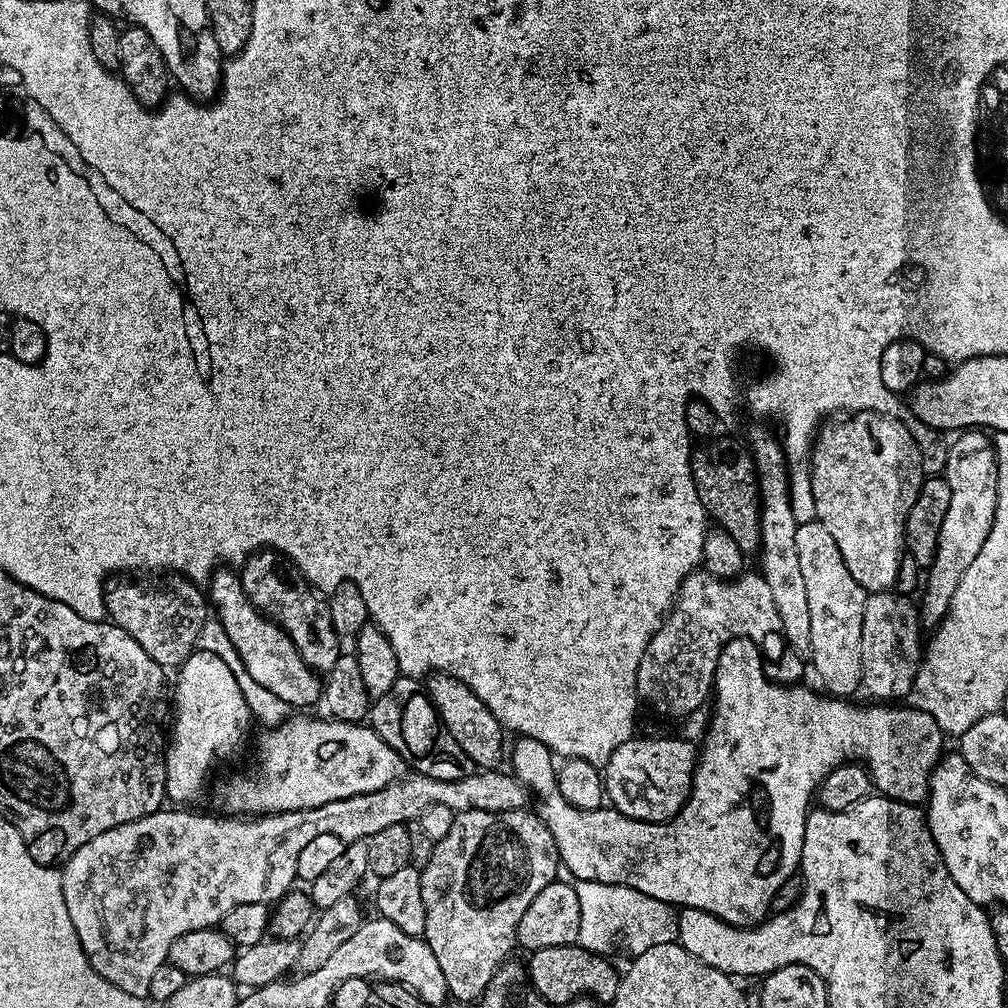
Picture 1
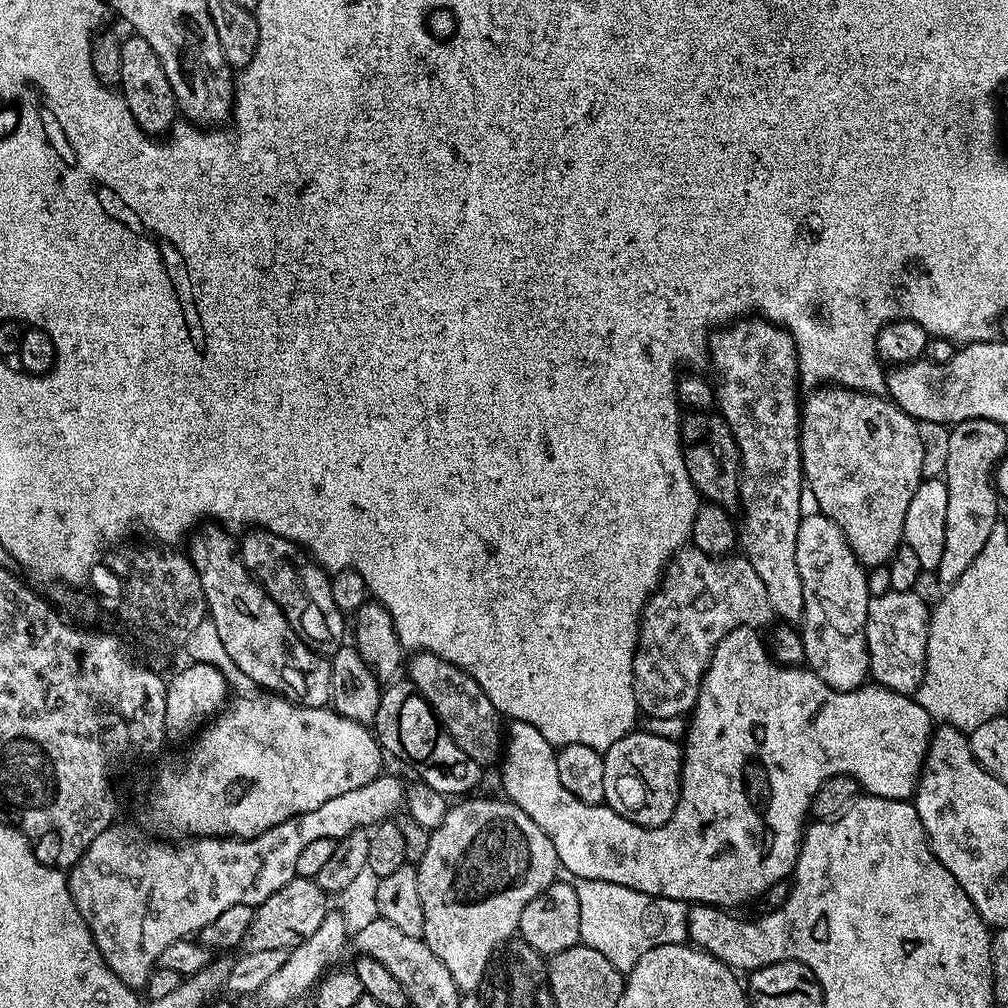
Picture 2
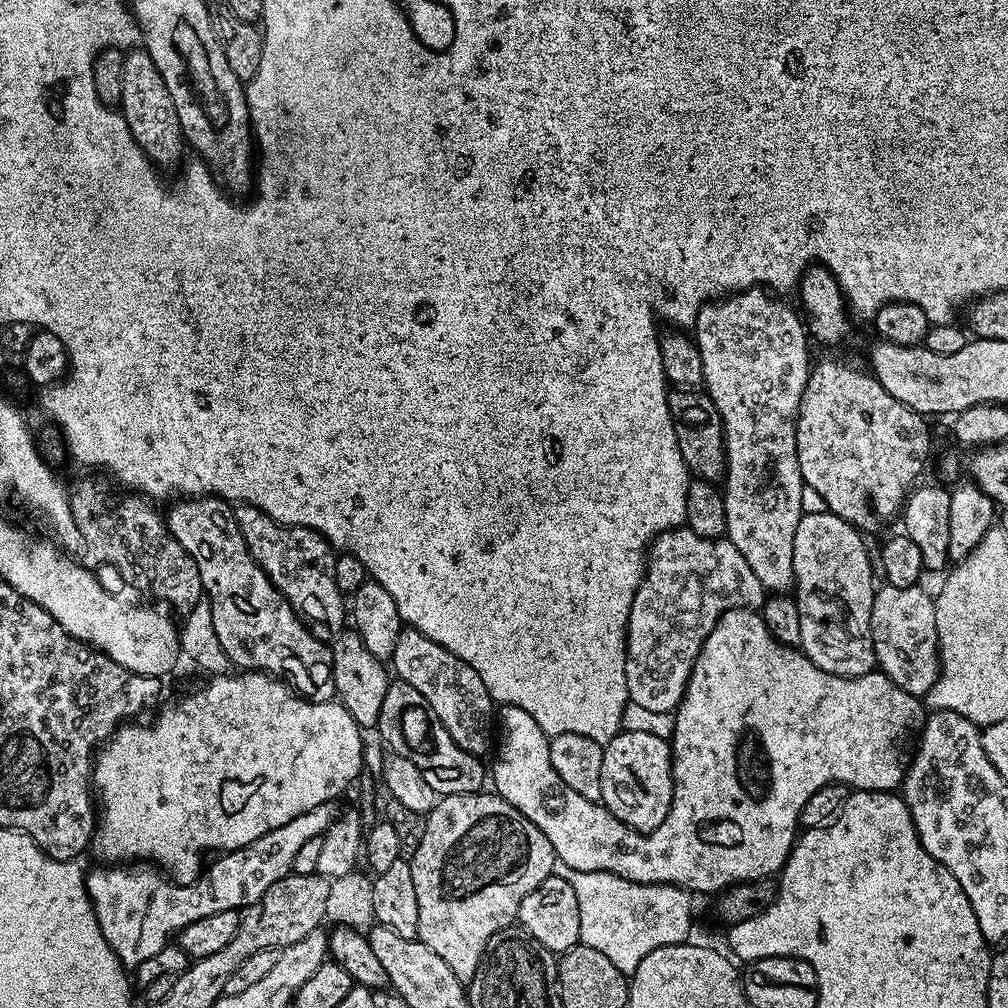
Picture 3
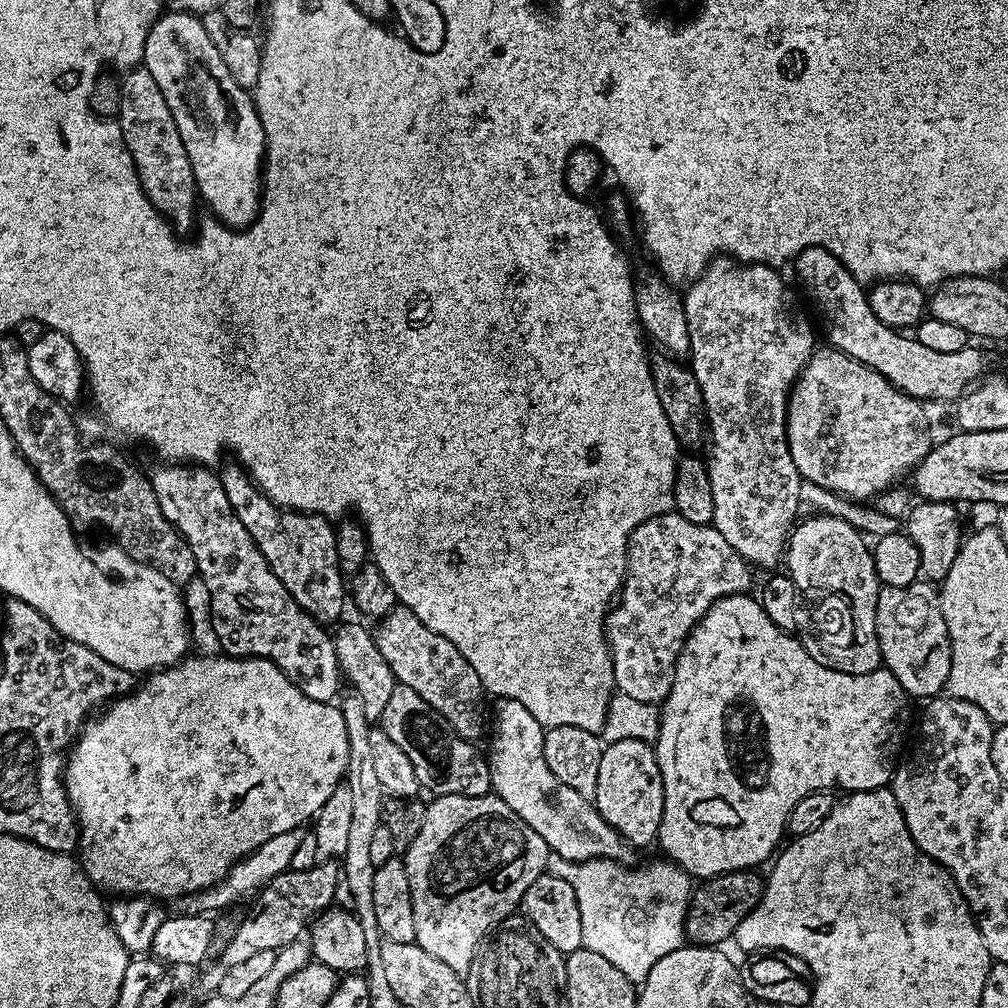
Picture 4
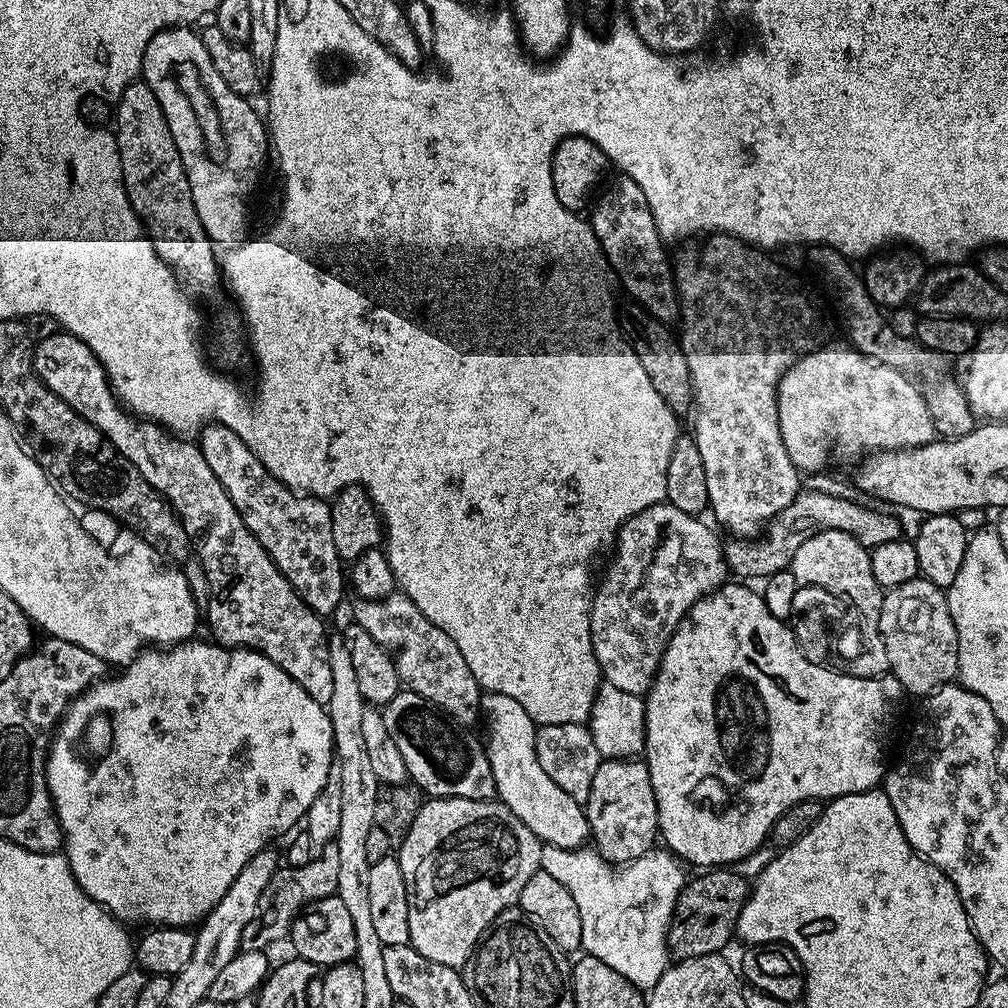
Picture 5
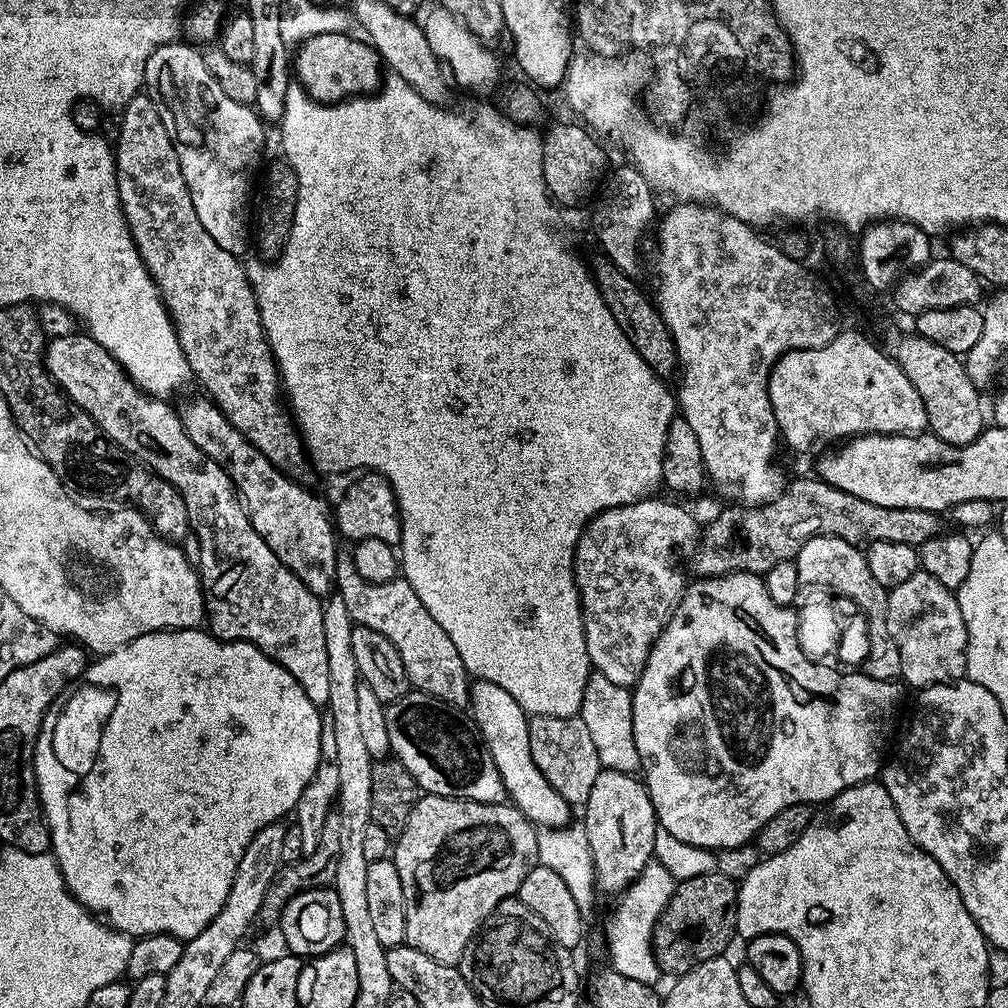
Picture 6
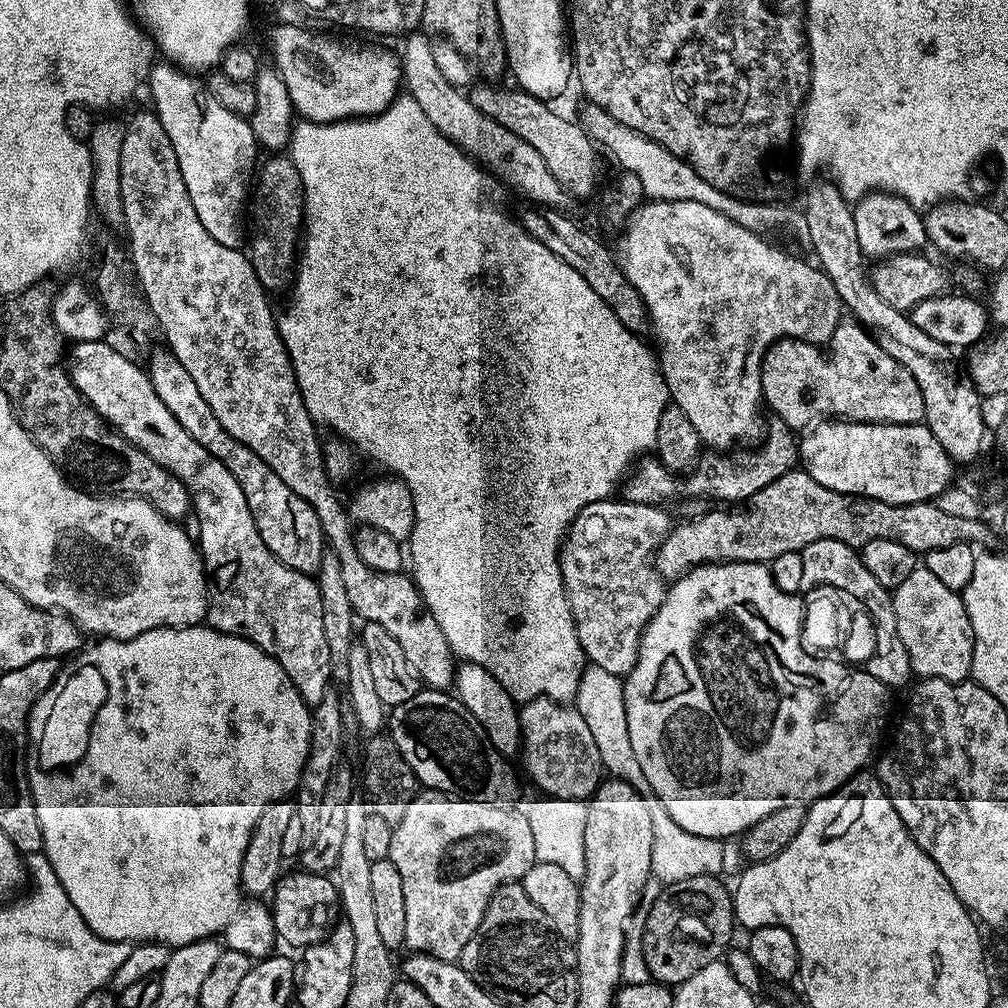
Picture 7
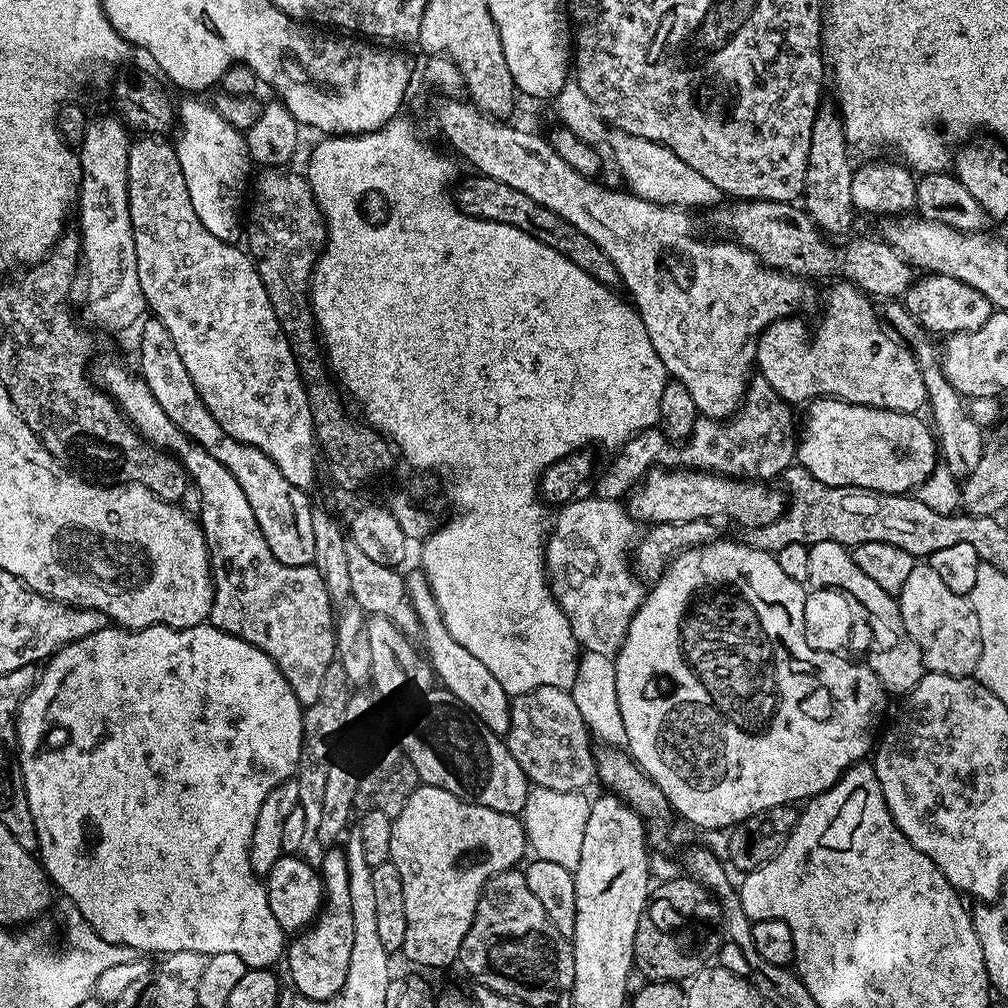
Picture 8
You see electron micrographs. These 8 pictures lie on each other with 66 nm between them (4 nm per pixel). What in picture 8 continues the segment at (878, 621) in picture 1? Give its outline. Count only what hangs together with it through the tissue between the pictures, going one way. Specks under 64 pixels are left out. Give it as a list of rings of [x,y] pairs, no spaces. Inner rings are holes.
[[[917,562],[914,570],[910,570],[910,578],[906,578],[906,586],[902,586],[898,599],[902,626],[906,626],[906,634],[910,634],[918,650],[922,650],[925,669],[951,676],[972,676],[978,666],[978,658],[982,658],[982,629],[978,626],[978,614],[974,614],[971,599],[949,590],[927,562]]]

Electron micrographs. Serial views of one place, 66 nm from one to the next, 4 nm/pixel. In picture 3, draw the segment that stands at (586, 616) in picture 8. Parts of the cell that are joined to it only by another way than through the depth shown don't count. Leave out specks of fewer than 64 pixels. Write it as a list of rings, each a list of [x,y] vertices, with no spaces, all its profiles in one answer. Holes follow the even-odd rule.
[[[687,526],[661,532],[652,541],[646,553],[644,576],[634,594],[634,602],[628,619],[626,638],[626,686],[629,701],[643,709],[658,712],[673,712],[680,706],[680,699],[688,685],[694,662],[714,626],[724,612],[732,608],[759,609],[766,599],[766,589],[746,558],[727,538],[711,540],[694,534]]]

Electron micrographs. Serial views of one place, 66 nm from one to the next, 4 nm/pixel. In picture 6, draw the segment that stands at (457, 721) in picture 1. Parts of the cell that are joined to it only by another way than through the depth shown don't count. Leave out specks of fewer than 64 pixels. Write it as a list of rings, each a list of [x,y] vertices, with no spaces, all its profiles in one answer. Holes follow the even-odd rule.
[[[341,551],[336,557],[335,595],[346,602],[346,610],[350,610],[350,618],[356,624],[370,626],[370,630],[378,630],[398,650],[398,658],[402,658],[404,672],[408,675],[409,685],[417,692],[438,698],[451,708],[467,709],[470,704],[470,677],[454,642],[450,642],[450,634],[430,618],[426,606],[414,588],[403,578],[390,582],[370,582],[358,574],[352,561],[351,551]]]

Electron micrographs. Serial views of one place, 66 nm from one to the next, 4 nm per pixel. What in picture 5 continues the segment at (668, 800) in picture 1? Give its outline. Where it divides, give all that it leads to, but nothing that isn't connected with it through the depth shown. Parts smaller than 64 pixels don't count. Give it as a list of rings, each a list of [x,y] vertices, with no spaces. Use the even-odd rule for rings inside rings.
[[[640,758],[601,759],[590,783],[589,798],[582,808],[583,815],[588,817],[591,839],[596,839],[595,851],[616,866],[623,866],[629,860],[636,860],[639,856],[653,851],[655,844],[652,843],[658,840],[654,786],[650,782],[647,763],[638,759]]]

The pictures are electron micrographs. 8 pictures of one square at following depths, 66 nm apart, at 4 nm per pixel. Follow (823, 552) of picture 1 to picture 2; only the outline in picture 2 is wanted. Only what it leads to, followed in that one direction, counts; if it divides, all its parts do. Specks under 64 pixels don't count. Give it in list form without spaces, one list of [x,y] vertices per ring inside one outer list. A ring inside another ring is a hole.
[[[805,516],[798,526],[798,574],[804,583],[804,658],[807,667],[826,686],[855,692],[869,679],[864,623],[868,613],[868,576],[863,564],[829,516]],[[868,575],[868,576],[867,576]],[[816,604],[824,608],[816,616]]]

